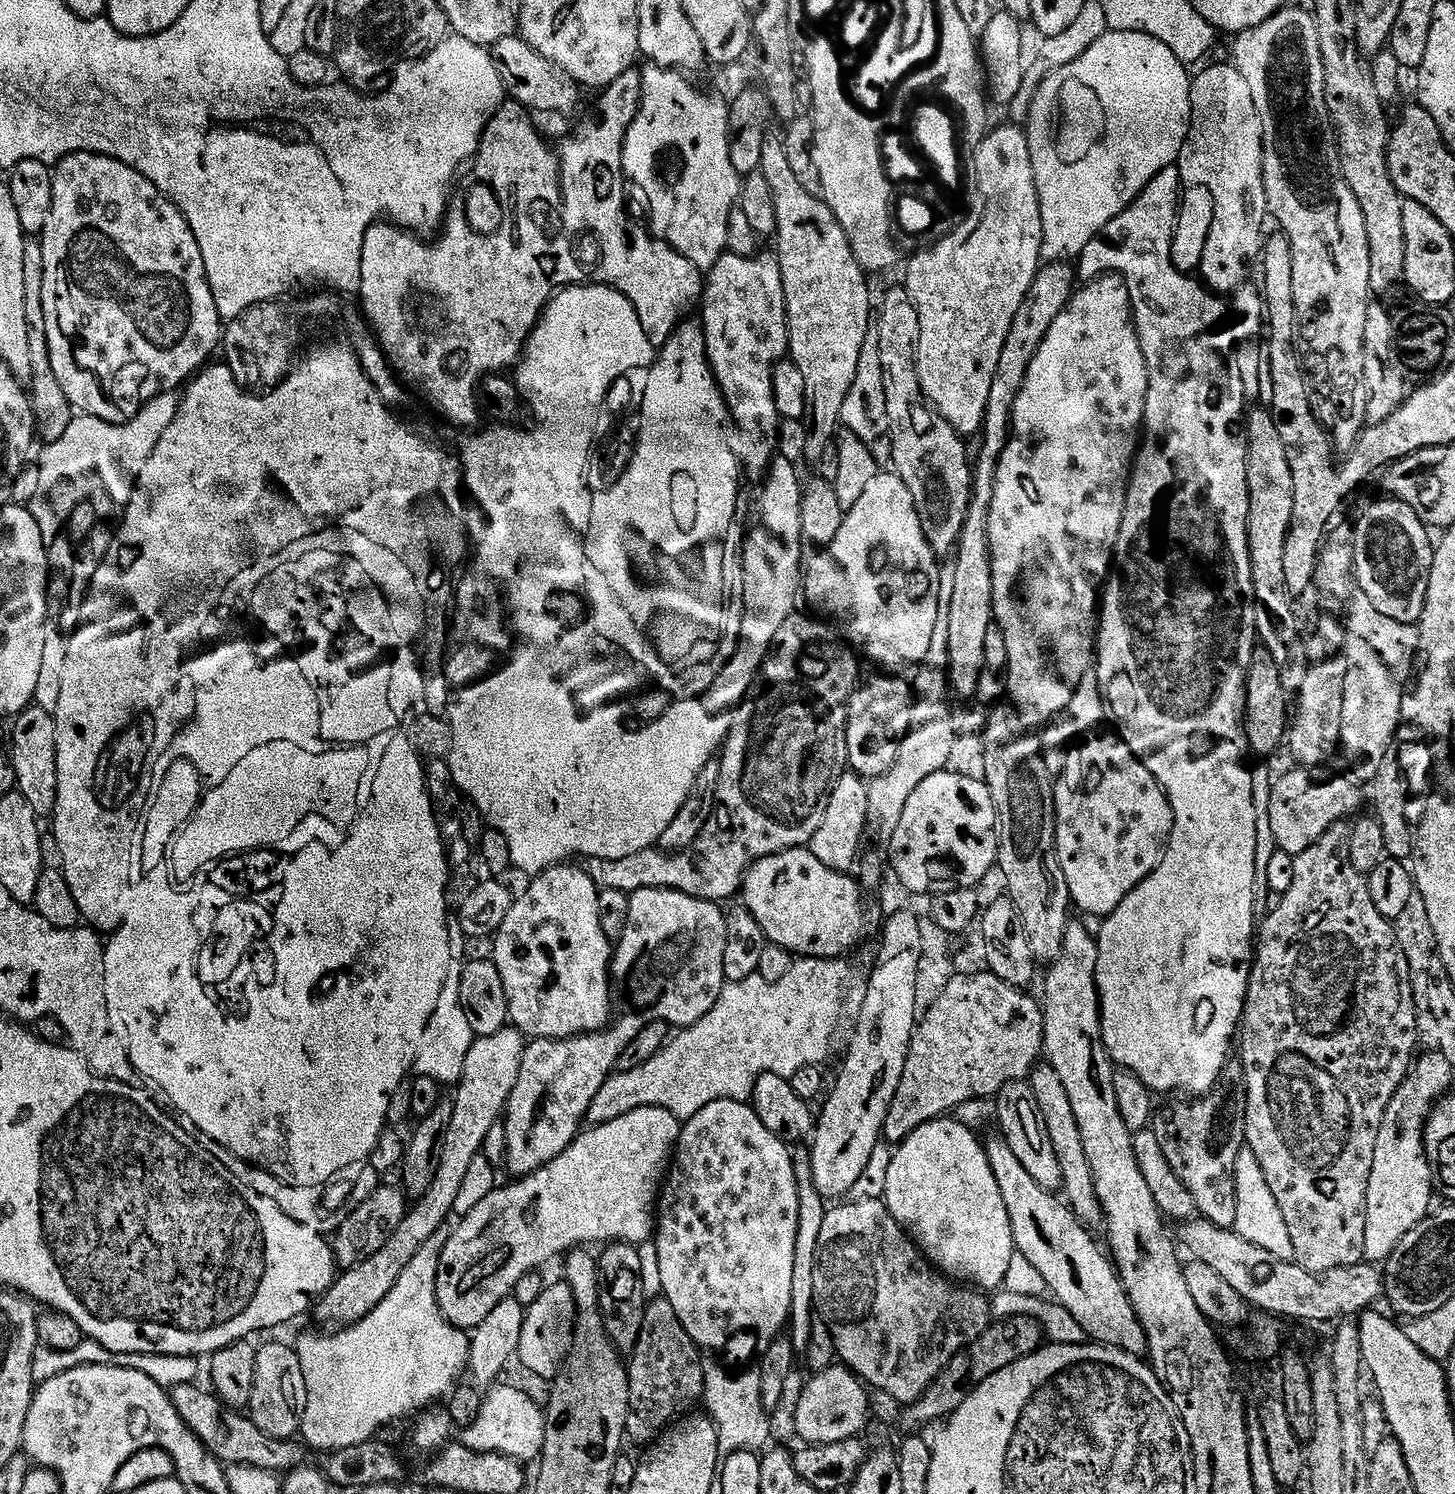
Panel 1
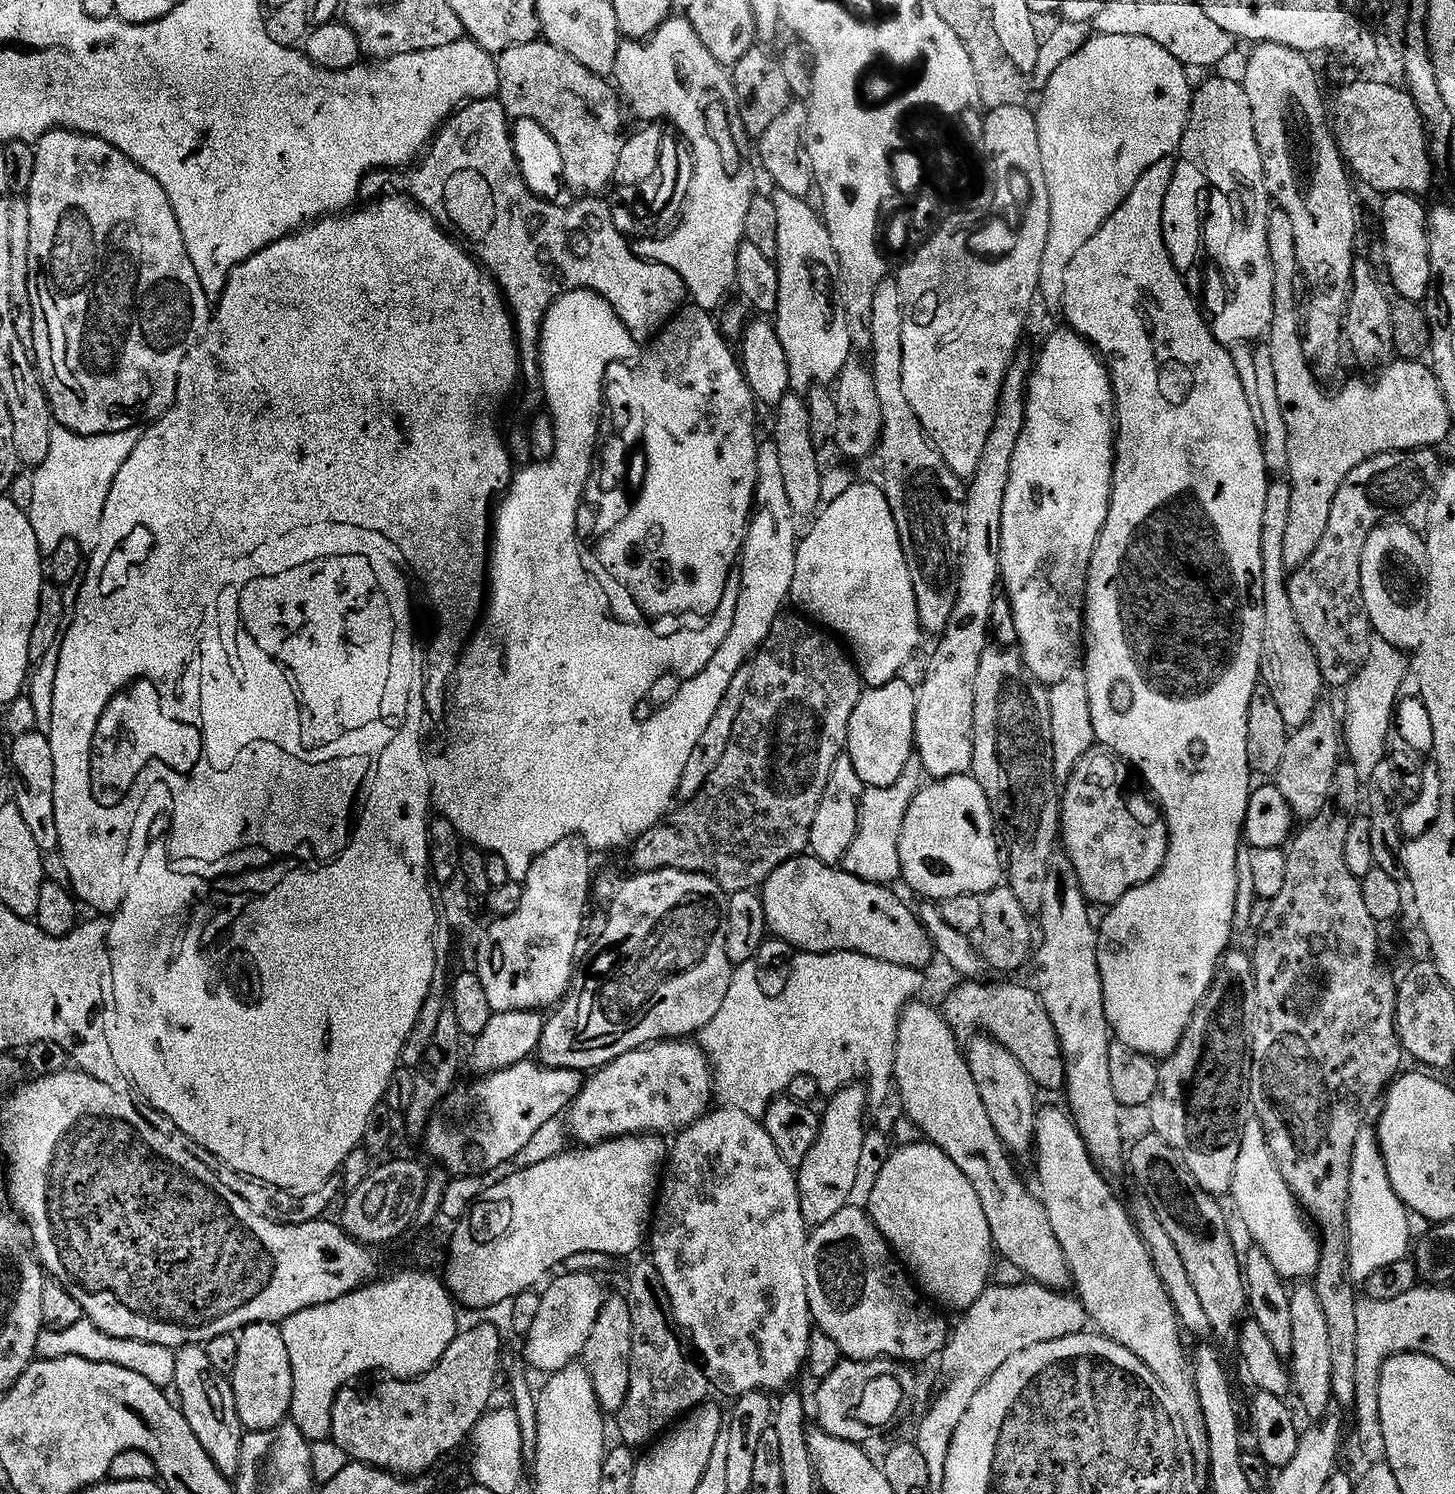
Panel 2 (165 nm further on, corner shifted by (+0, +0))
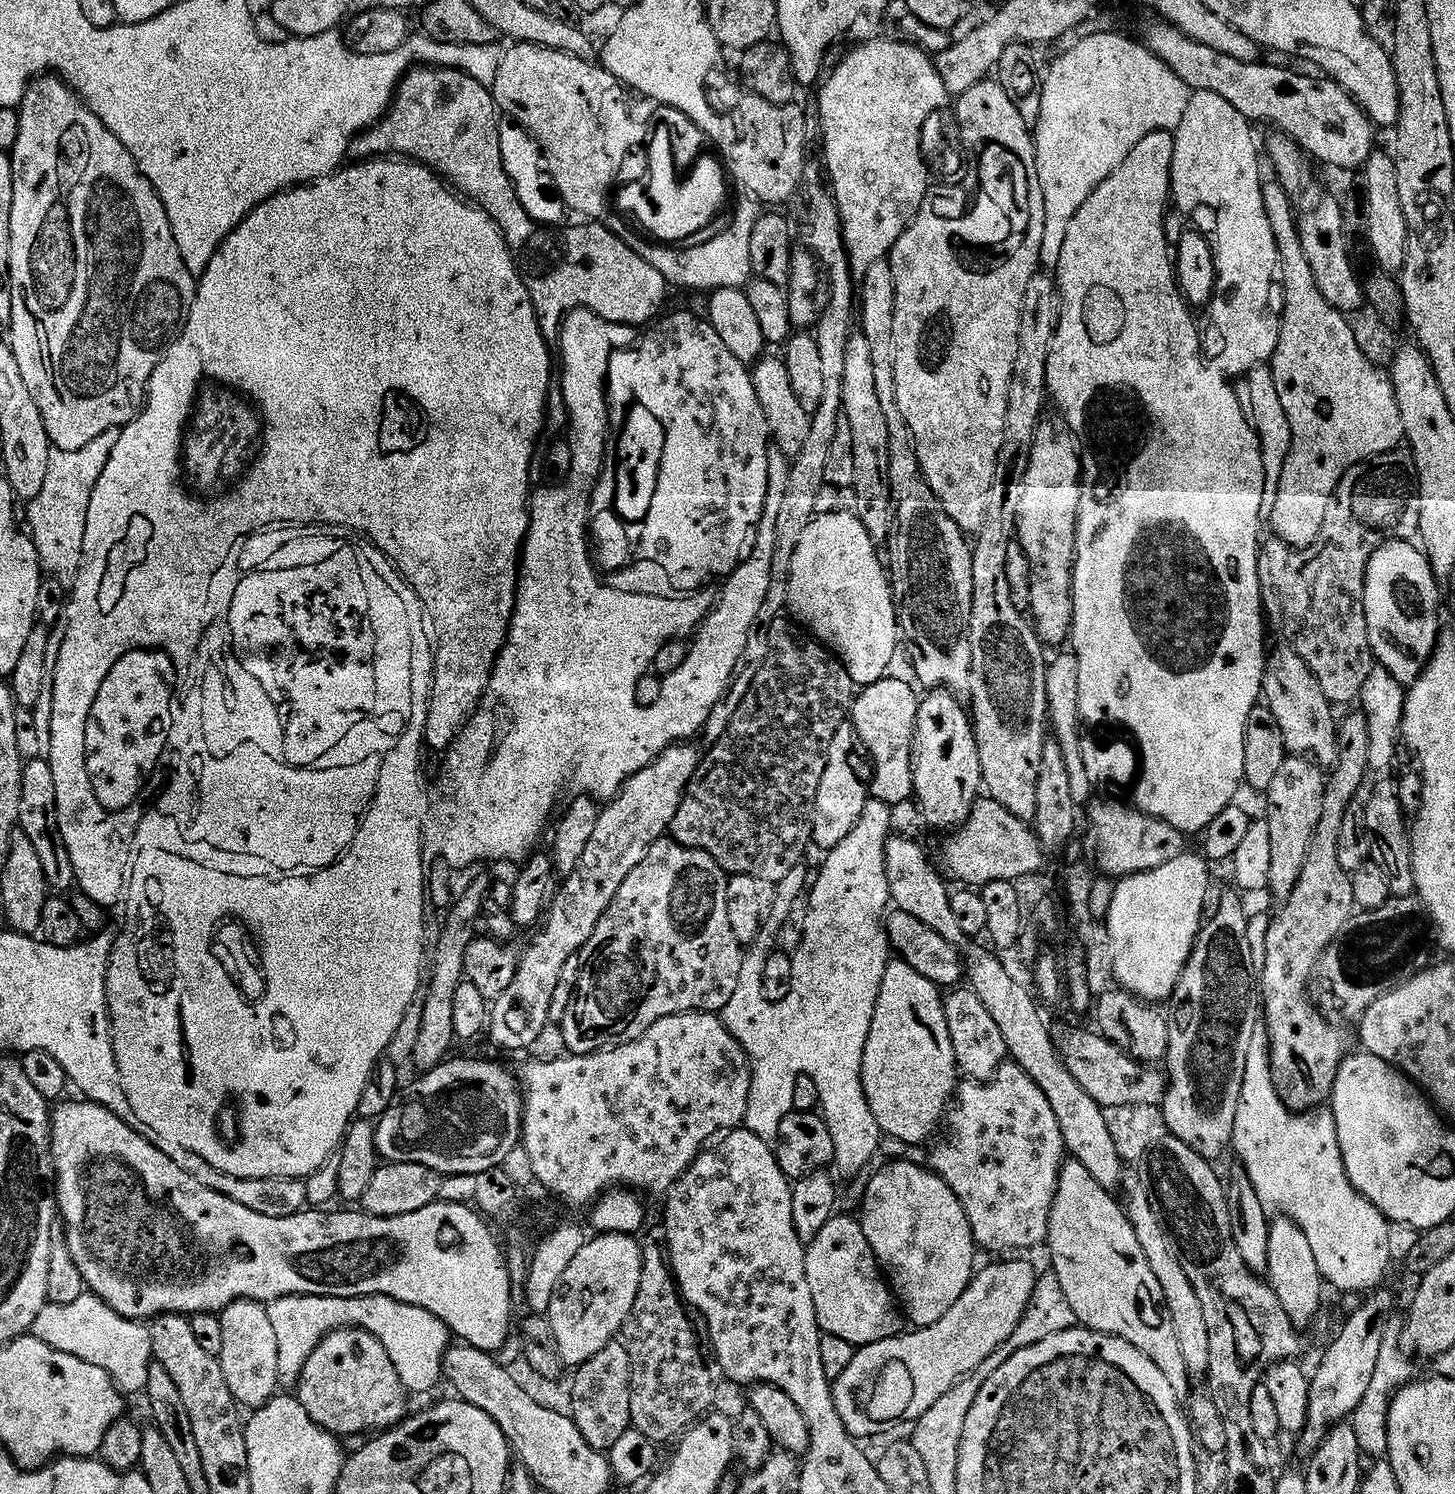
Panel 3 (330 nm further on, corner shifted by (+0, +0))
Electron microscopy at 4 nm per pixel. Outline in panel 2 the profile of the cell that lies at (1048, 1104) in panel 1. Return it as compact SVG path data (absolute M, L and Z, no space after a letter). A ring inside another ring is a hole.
M1041 1107L1037 1111L1034 1157L1036 1156L1036 1176L1040 1179L1038 1192L1044 1201L1046 1214L1050 1214L1054 1238L1058 1238L1062 1254L1066 1254L1066 1262L1072 1271L1075 1295L1084 1303L1089 1321L1093 1325L1097 1324L1100 1327L1097 1329L1109 1340L1118 1342L1126 1350L1130 1350L1130 1354L1137 1356L1155 1374L1158 1382L1162 1382L1166 1394L1170 1394L1170 1410L1178 1414L1178 1422L1182 1422L1182 1430L1186 1434L1186 1442L1196 1464L1196 1475L1200 1478L1207 1477L1210 1466L1210 1438L1206 1434L1206 1418L1202 1418L1202 1402L1198 1402L1196 1373L1190 1363L1189 1353L1188 1356L1184 1353L1184 1340L1180 1337L1182 1327L1171 1304L1170 1294L1162 1278L1158 1276L1155 1262L1151 1260L1148 1247L1140 1237L1125 1202L1123 1204L1112 1193L1111 1186L1104 1181L1107 1180L1105 1173L1092 1161L1075 1120L1063 1107L1061 1108Z

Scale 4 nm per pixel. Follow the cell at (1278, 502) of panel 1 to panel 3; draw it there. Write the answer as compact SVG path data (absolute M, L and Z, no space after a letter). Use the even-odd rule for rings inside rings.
M1291 650L1276 652L1267 657L1264 670L1263 703L1274 714L1274 722L1282 732L1285 753L1307 758L1320 766L1336 762L1337 717L1332 717L1334 705L1322 694L1320 683Z

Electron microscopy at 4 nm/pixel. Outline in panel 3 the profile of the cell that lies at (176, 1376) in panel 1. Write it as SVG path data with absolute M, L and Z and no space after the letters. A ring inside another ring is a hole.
M86 1294L70 1306L45 1304L42 1314L38 1314L34 1322L31 1335L54 1350L62 1350L62 1354L74 1354L74 1358L82 1358L82 1362L106 1370L116 1387L125 1394L145 1391L154 1363L151 1327L138 1320L127 1320L96 1296Z

